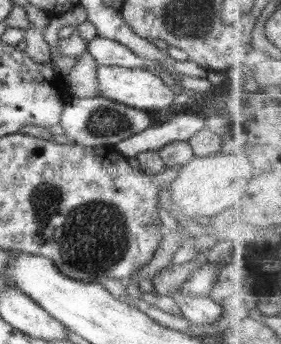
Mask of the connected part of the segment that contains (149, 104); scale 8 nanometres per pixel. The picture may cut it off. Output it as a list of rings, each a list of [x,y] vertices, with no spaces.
[[[98,65],[98,96],[138,110],[151,111],[170,107],[175,102],[175,94],[161,76],[144,68],[126,69],[125,67]]]

